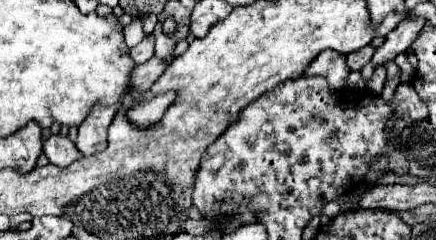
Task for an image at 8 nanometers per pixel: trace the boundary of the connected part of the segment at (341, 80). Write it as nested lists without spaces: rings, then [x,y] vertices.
[[[333,50],[321,52],[305,70],[305,76],[323,76],[327,78],[329,86],[333,90],[339,90],[345,86],[345,80],[349,76],[349,68],[345,64],[343,54],[335,54]]]

